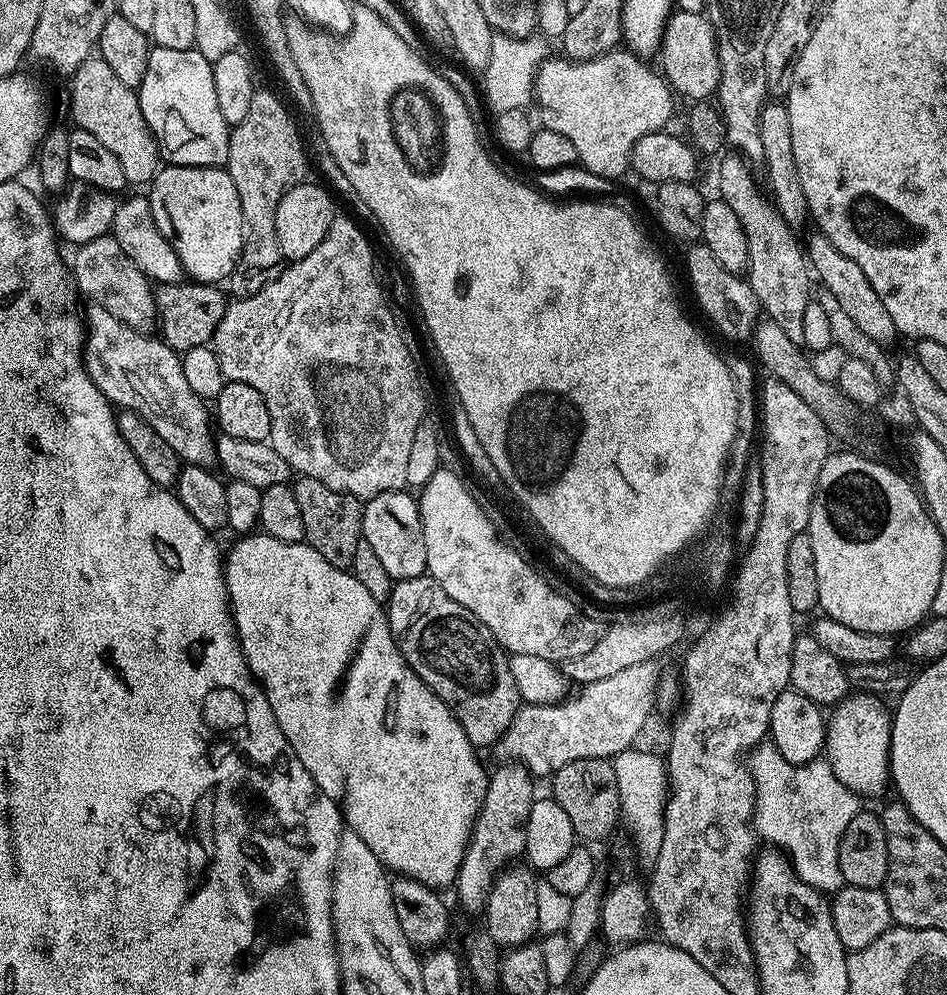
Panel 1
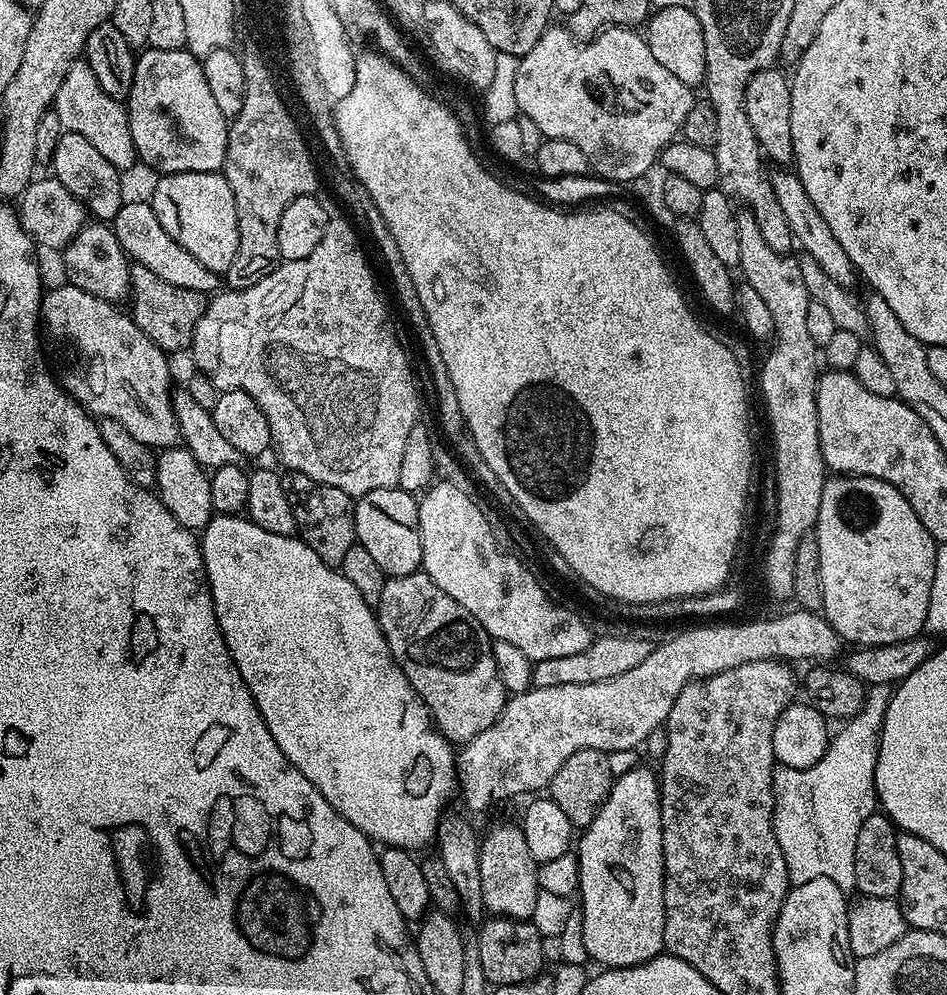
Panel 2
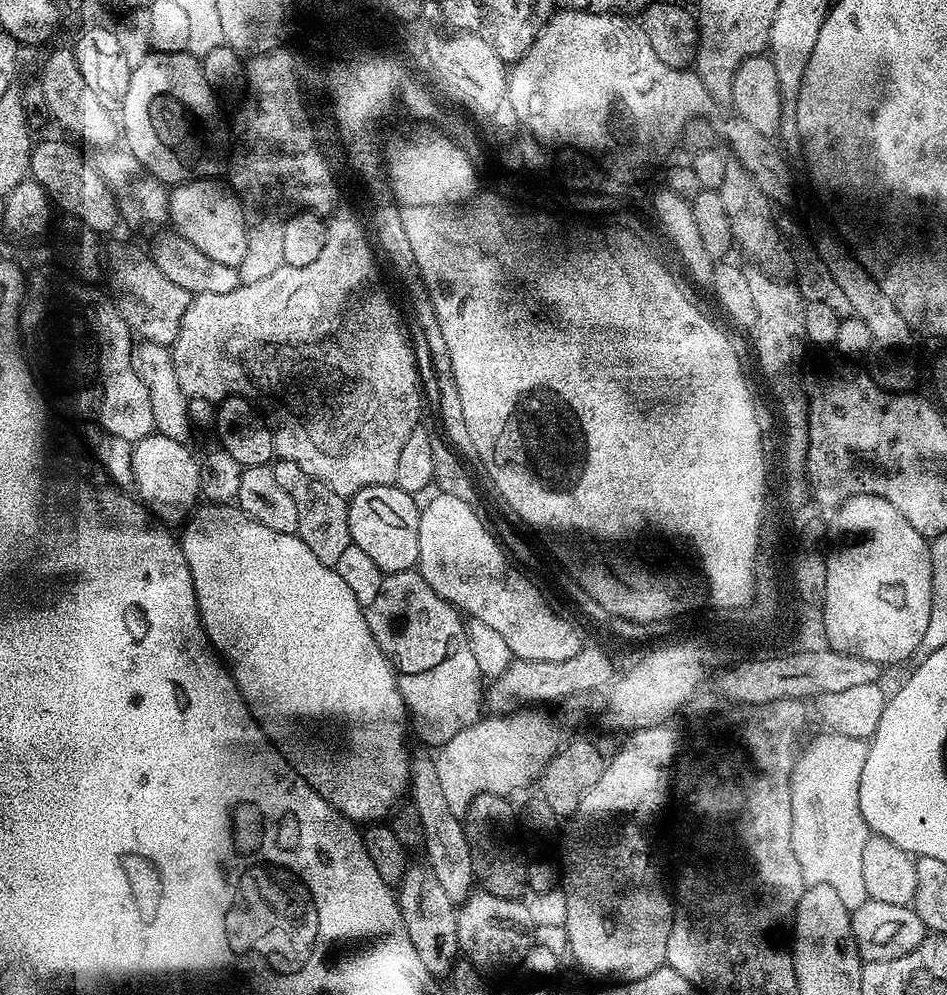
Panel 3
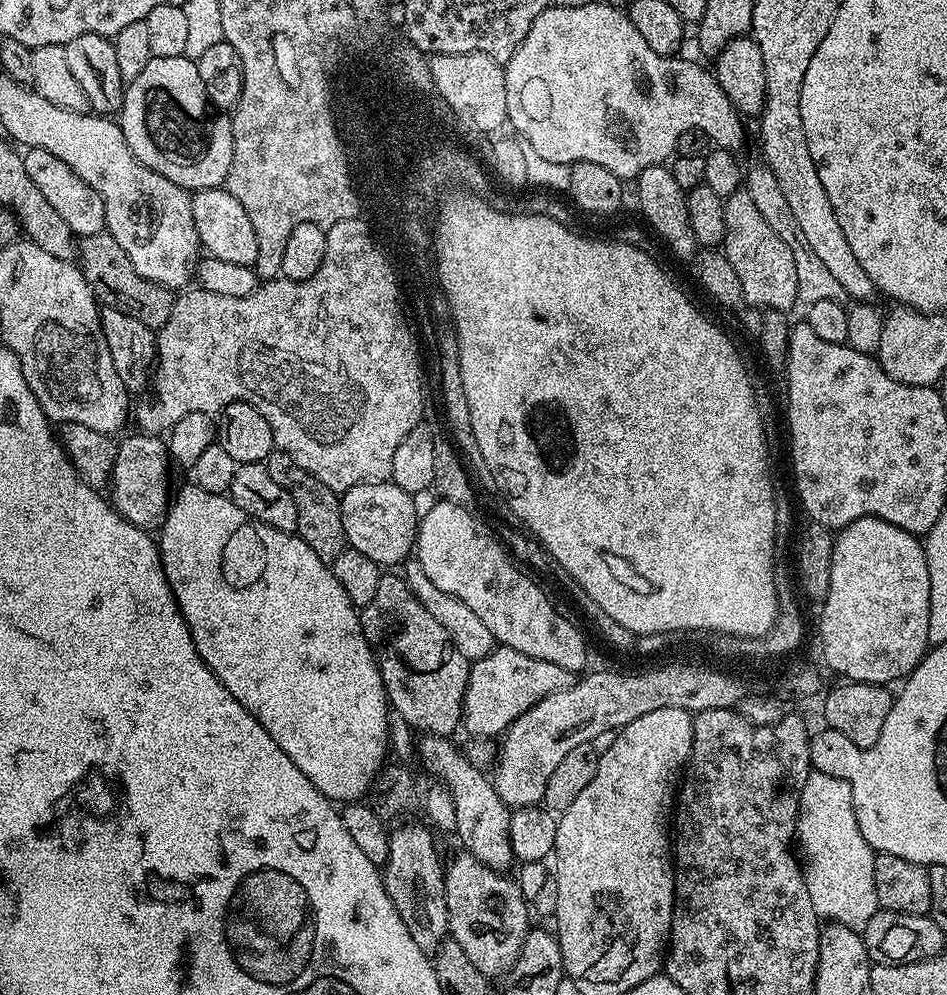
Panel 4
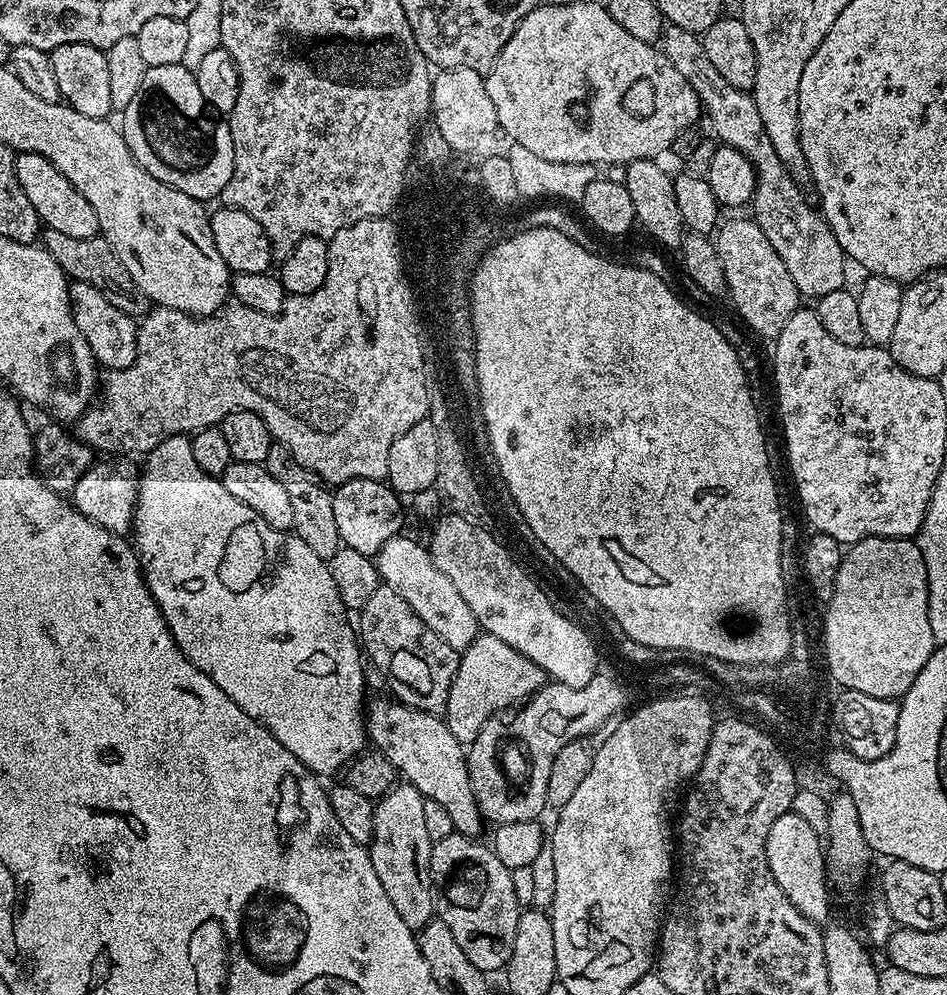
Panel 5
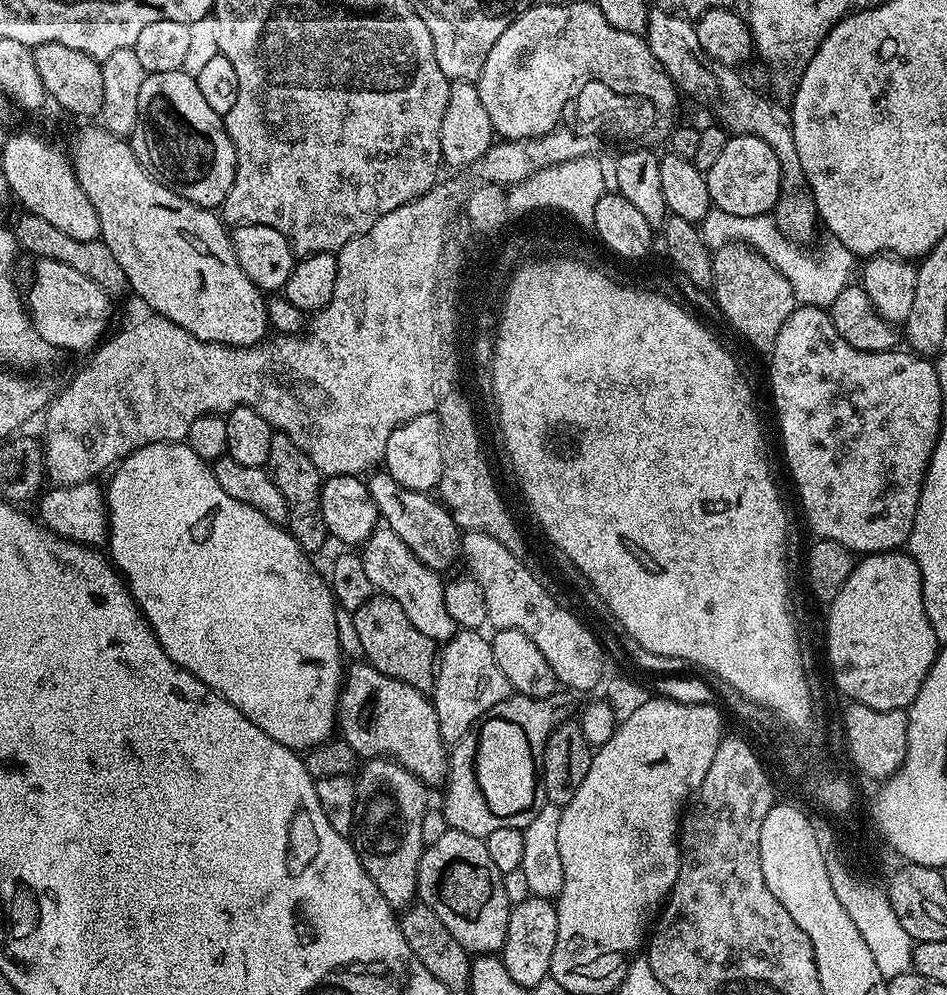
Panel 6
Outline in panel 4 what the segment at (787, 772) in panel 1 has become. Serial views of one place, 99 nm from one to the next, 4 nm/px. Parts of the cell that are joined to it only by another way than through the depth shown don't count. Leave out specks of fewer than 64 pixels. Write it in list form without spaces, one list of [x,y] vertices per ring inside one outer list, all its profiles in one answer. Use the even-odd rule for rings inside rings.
[[[819,770],[809,771],[804,789],[800,791],[800,814],[798,817],[798,844],[804,847],[808,855],[808,868],[804,872],[804,880],[810,890],[810,902],[814,902],[814,910],[821,921],[841,924],[847,928],[863,930],[866,922],[881,911],[878,902],[878,890],[874,890],[874,862],[877,853],[862,838],[862,830],[858,830],[858,818],[854,814],[852,791],[843,775],[831,776]]]

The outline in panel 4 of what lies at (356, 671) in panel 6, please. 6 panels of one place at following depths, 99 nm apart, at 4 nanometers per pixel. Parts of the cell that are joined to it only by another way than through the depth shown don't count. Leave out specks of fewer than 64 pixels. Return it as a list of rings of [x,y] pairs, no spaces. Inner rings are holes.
[[[421,735],[418,740],[418,760],[424,763],[424,768],[432,776],[437,776],[439,783],[447,790],[452,799],[452,807],[454,809],[454,832],[460,835],[463,851],[468,852],[474,858],[478,858],[478,862],[482,862],[486,866],[497,870],[508,870],[511,864],[514,864],[512,855],[512,847],[510,846],[510,818],[513,809],[509,805],[502,802],[502,798],[498,794],[498,790],[492,784],[491,779],[487,775],[484,776],[460,753],[460,748],[446,736],[429,736]]]

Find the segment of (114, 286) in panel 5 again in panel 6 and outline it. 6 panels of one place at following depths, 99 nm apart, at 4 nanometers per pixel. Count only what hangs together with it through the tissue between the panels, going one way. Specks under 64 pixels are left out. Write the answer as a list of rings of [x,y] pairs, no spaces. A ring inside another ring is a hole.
[[[21,211],[19,215],[16,224],[11,225],[11,229],[16,236],[17,245],[23,251],[25,248],[32,258],[62,262],[64,265],[72,267],[73,270],[78,270],[78,274],[86,274],[86,278],[90,278],[94,282],[98,282],[98,286],[102,286],[102,290],[107,296],[119,298],[123,292],[129,291],[128,279],[122,266],[118,266],[114,254],[110,254],[110,250],[105,246],[103,240],[78,242],[78,238],[69,238],[67,234],[62,234],[62,230],[54,230],[52,223],[38,218],[38,214]]]

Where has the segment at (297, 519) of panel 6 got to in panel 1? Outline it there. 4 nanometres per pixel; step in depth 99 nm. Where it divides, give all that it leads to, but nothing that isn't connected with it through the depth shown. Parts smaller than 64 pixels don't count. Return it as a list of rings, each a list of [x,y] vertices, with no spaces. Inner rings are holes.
[[[300,476],[297,484],[291,485],[294,502],[298,502],[298,510],[302,510],[302,526],[304,527],[304,540],[330,566],[351,569],[354,550],[358,550],[358,542],[362,539],[360,527],[364,517],[364,504],[361,497],[351,496],[338,490],[330,490],[326,482],[318,482],[318,478]]]

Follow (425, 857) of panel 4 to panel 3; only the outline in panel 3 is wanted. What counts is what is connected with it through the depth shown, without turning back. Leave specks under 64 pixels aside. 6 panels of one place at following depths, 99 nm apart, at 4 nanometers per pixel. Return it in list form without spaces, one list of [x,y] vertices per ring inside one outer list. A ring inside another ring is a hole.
[[[409,863],[406,874],[400,879],[398,885],[398,899],[400,901],[400,913],[406,922],[406,930],[410,933],[410,942],[414,942],[414,951],[426,970],[437,978],[451,977],[452,968],[456,965],[461,955],[458,942],[458,926],[456,914],[458,905],[450,900],[444,887],[438,882],[427,863]]]

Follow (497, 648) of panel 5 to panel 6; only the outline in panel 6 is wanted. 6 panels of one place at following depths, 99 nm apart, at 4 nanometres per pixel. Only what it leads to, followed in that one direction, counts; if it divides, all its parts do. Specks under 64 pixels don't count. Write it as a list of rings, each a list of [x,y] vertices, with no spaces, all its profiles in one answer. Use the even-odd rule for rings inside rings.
[[[480,630],[457,631],[456,635],[443,645],[438,656],[436,678],[430,689],[430,699],[438,716],[438,730],[445,744],[449,746],[461,740],[472,729],[473,724],[484,717],[486,710],[498,706],[498,702],[502,702],[510,694],[506,674],[502,674],[502,670],[498,670],[498,662],[494,662],[492,641],[483,634]]]

